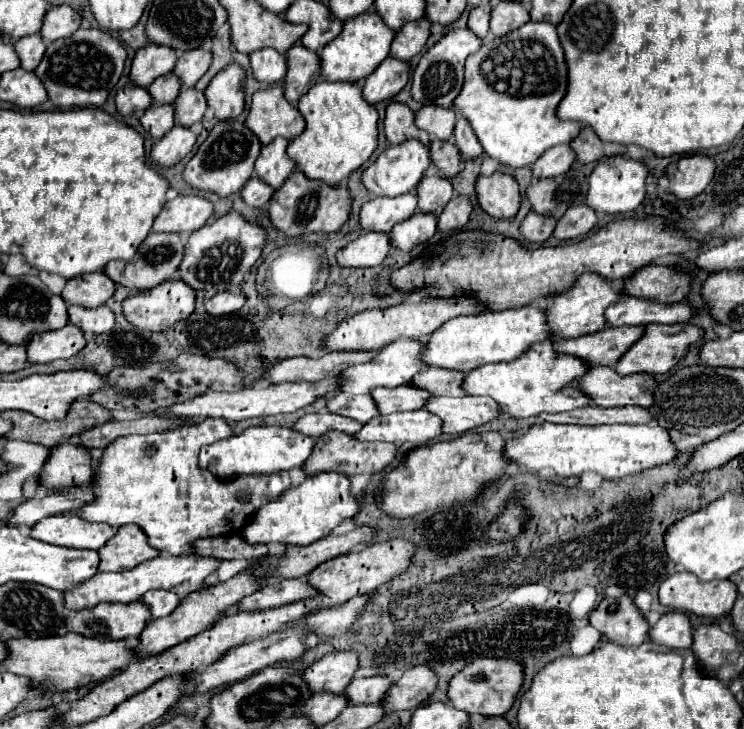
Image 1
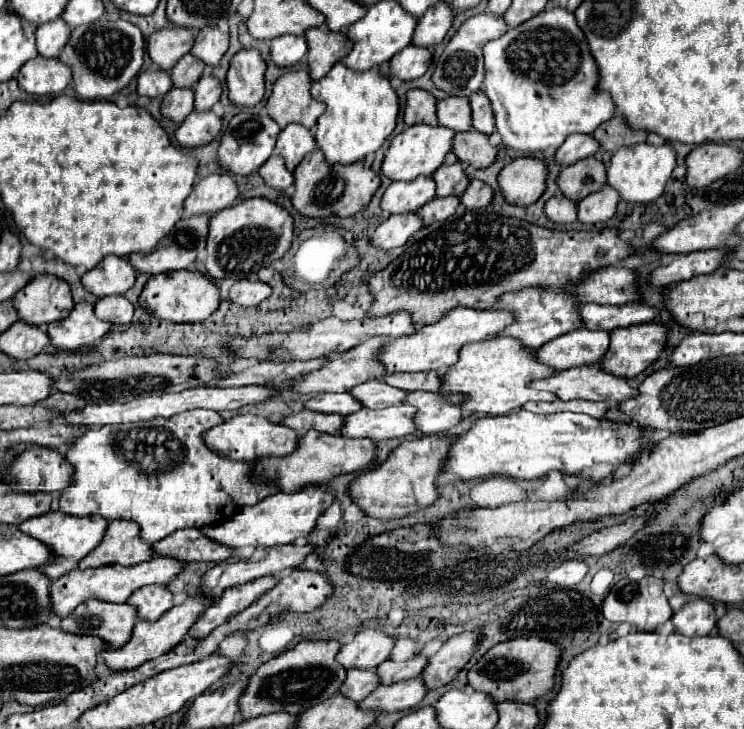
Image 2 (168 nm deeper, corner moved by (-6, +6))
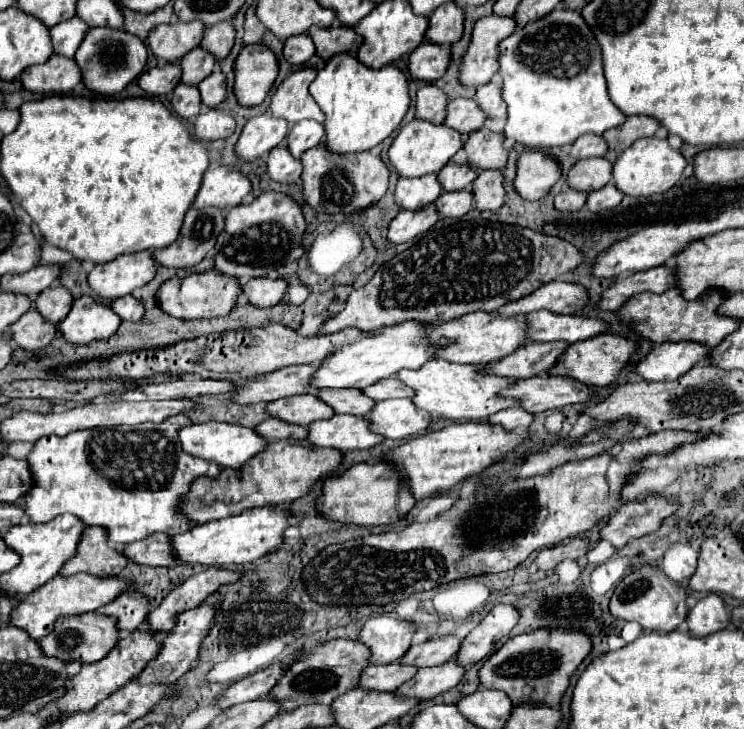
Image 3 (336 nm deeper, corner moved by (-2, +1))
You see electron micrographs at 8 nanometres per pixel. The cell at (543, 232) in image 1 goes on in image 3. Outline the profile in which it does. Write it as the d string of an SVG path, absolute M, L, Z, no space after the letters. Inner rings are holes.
M568 187L568 189L564 189L560 195L556 195L556 203L554 203L554 205L556 205L560 211L578 211L580 207L584 207L586 199L588 199L586 193Z

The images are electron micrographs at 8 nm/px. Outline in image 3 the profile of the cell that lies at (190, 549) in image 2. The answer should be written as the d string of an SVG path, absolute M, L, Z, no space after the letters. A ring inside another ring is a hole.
M154 533L146 539L134 541L124 547L122 555L138 565L150 565L150 567L174 567L178 561L172 555L170 537L166 533Z

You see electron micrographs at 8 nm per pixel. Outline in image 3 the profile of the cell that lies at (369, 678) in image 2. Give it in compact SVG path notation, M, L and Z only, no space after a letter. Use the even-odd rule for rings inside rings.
M400 661L388 665L370 665L366 667L366 671L362 671L360 685L376 691L396 691L402 683L412 679L416 671L418 667L402 665Z

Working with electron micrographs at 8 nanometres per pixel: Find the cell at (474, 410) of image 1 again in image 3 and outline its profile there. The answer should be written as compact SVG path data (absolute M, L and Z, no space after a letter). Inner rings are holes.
M386 399L366 415L368 429L388 439L408 439L420 435L430 425L430 415L414 407L412 399Z

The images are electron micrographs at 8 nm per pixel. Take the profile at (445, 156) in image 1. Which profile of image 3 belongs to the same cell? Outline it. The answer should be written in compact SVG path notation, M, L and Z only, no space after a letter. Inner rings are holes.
M488 127L474 131L464 143L464 151L468 155L468 163L480 169L504 169L508 161L504 137Z

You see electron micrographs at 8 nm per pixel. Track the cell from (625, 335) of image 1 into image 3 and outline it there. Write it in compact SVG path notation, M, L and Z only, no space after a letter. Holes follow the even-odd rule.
M526 343L514 353L488 363L482 373L498 375L506 379L524 379L546 373L556 361L558 355L568 347L568 343Z

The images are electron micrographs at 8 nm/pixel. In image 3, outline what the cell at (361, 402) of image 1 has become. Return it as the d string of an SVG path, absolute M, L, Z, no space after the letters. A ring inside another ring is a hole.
M312 393L270 401L266 403L266 413L270 417L278 415L278 419L302 427L306 427L306 423L312 423L314 419L330 419L330 415L334 415L334 411L330 411L330 407Z

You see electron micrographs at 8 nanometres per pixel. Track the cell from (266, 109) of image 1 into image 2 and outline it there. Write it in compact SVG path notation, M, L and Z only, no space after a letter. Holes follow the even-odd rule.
M298 70L276 80L272 94L268 96L266 110L268 116L284 130L288 124L302 124L306 128L316 126L324 106L310 98L310 78L306 70Z

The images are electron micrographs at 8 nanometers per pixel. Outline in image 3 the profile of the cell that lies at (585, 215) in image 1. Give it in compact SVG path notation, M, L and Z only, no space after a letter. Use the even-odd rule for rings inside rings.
M608 183L604 185L602 189L598 191L592 191L588 195L588 203L586 207L590 207L590 211L602 211L602 209L612 209L616 207L620 201L622 201L624 193L618 191L618 187L614 183Z

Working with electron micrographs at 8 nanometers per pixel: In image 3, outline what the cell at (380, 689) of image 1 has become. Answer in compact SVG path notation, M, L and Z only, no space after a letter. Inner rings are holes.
M452 635L428 639L420 645L412 645L410 651L400 661L410 663L414 667L434 667L446 659L452 659L458 653L460 645L462 645L462 639Z

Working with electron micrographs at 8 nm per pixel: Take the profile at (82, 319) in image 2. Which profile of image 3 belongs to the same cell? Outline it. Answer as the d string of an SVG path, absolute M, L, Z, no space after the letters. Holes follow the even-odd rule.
M82 295L74 299L68 317L60 323L60 333L70 343L90 343L92 339L110 337L120 323L122 319L108 305Z

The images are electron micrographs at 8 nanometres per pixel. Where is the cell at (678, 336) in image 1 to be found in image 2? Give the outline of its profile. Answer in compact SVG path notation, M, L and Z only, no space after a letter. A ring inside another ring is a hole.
M646 322L638 326L628 326L626 330L612 330L610 350L598 366L620 378L634 378L660 358L660 354L664 352L666 340L668 340L668 326L662 322Z

